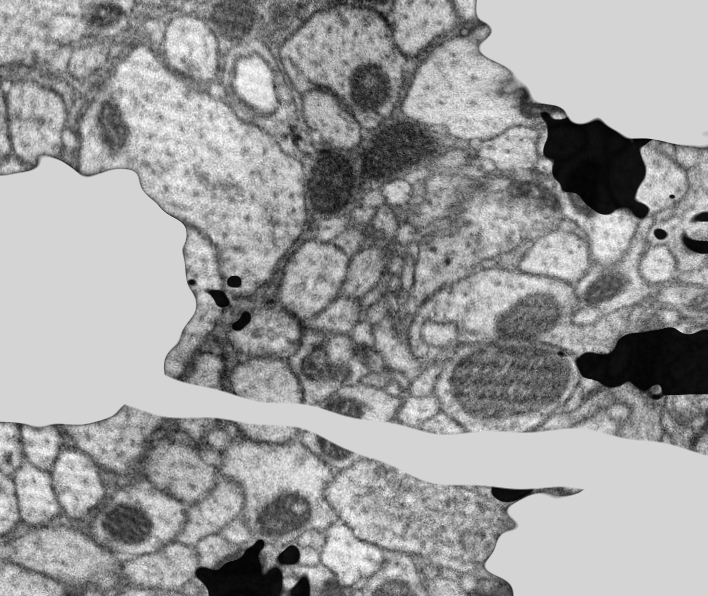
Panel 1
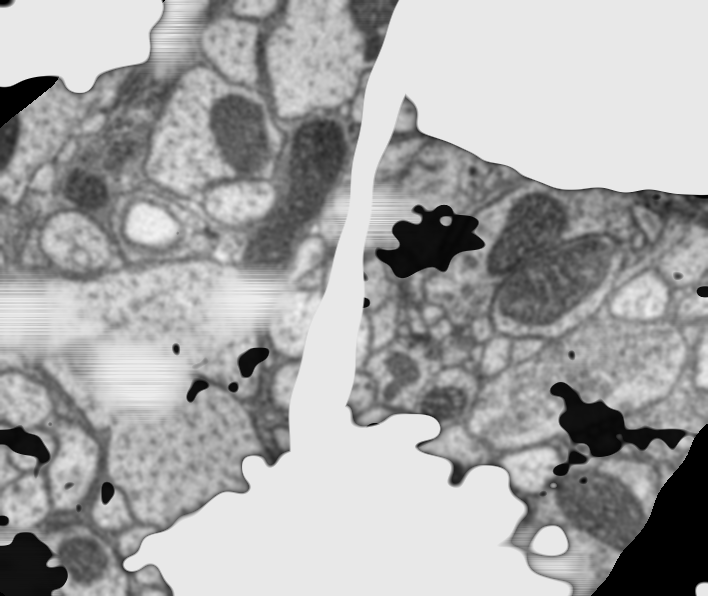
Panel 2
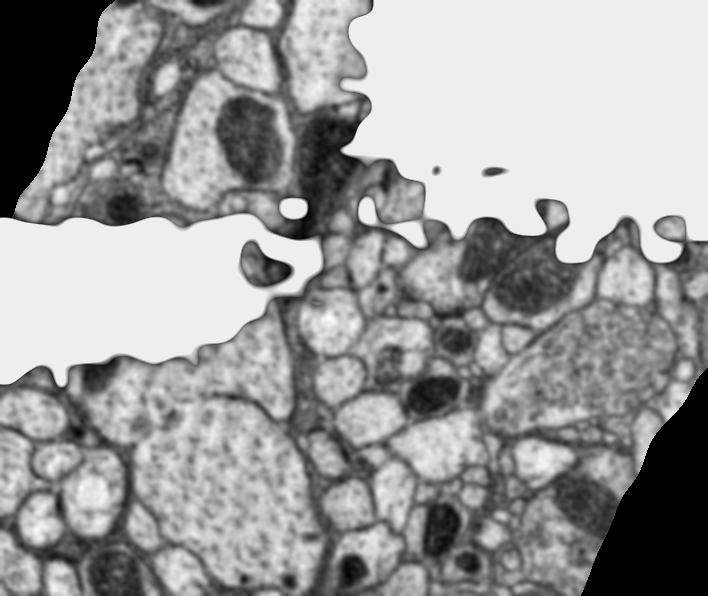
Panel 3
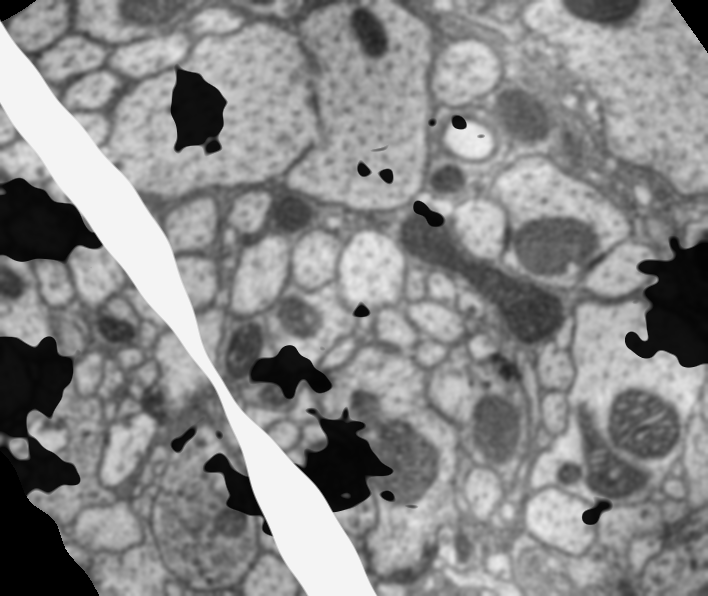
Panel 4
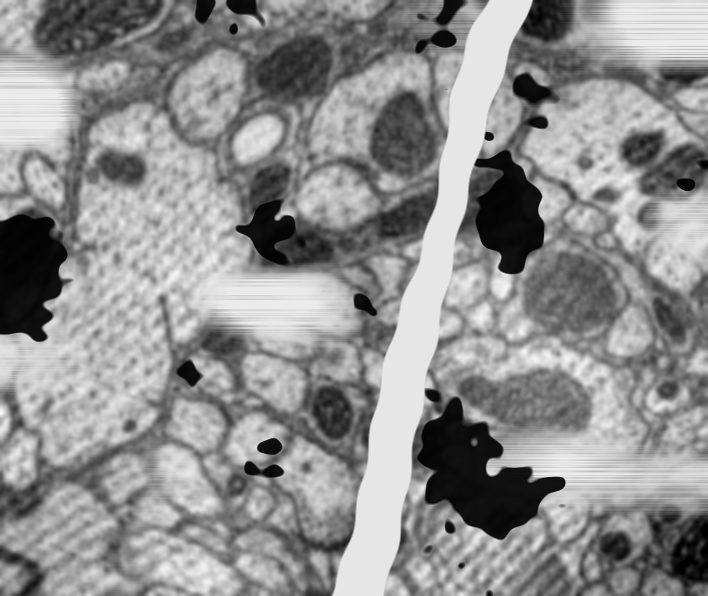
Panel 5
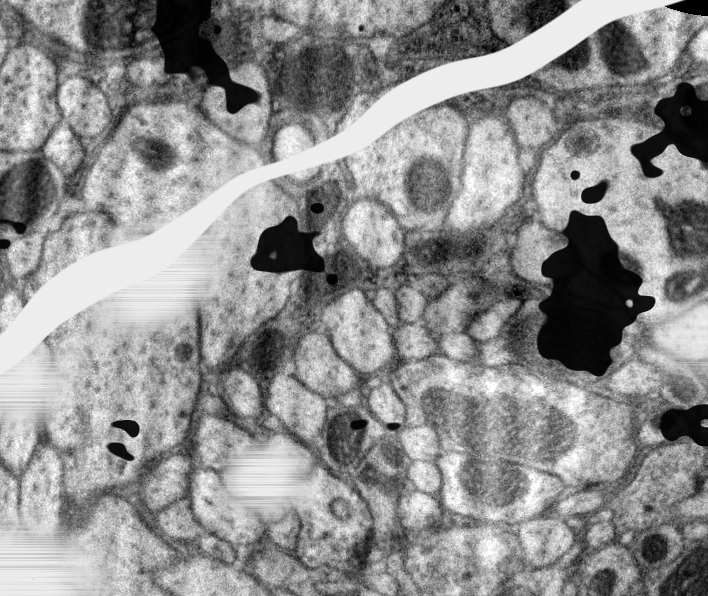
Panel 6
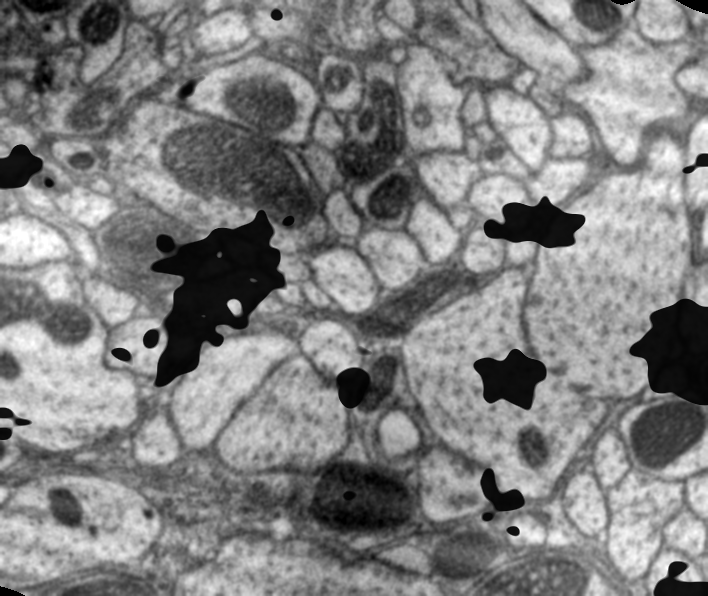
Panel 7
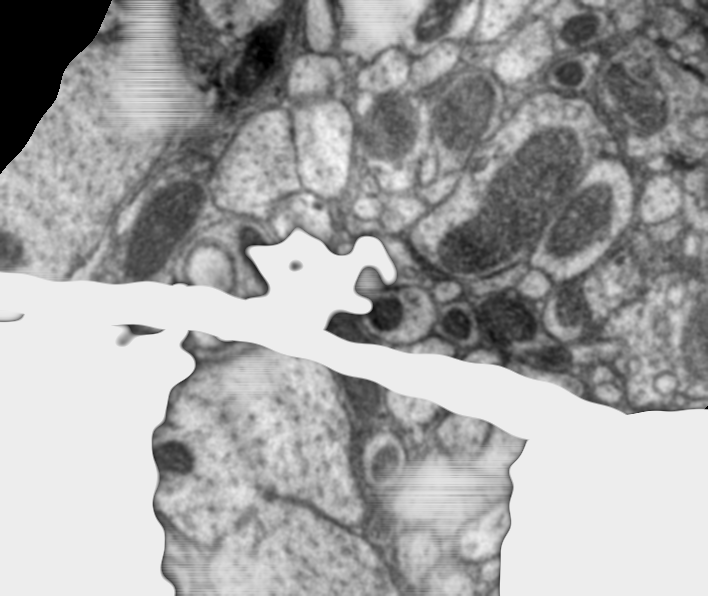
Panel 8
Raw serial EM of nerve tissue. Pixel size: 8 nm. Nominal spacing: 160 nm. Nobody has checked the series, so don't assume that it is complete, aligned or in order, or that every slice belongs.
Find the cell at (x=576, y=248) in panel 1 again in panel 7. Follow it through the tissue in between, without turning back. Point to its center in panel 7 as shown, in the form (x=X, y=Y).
(x=79, y=204)

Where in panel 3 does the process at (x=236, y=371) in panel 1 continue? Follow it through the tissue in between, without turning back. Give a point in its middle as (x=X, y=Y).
(x=373, y=417)

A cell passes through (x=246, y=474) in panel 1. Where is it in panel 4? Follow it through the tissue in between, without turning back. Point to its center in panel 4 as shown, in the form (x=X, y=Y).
(x=180, y=356)

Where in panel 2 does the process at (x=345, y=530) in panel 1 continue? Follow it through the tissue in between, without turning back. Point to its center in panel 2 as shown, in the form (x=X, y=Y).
(x=532, y=470)

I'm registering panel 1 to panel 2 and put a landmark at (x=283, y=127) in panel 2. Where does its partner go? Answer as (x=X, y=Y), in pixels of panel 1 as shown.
(x=408, y=116)

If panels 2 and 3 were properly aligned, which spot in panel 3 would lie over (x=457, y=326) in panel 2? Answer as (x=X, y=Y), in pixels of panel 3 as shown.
(x=439, y=320)

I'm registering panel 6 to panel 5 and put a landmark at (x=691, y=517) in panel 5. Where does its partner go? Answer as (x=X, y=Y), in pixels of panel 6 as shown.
(x=673, y=551)

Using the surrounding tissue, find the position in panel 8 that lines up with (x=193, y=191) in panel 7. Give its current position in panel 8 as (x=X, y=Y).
(x=502, y=169)

